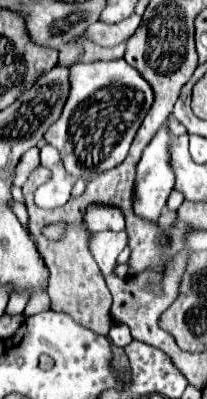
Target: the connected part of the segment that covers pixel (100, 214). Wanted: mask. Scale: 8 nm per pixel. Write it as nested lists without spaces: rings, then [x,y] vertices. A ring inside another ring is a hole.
[[[91,204],[83,214],[83,226],[89,232],[125,230],[125,218],[122,211],[103,204]]]

